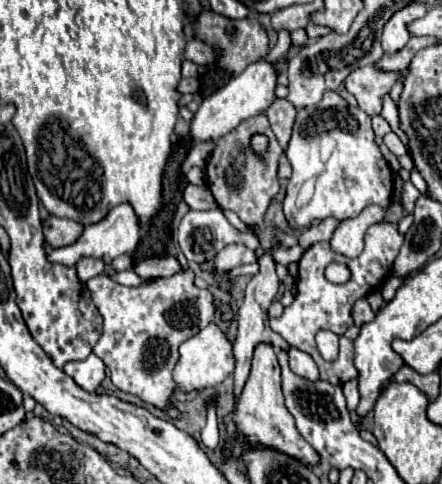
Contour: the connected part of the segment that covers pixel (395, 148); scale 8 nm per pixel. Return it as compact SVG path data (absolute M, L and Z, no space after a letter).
M387 133L383 141L385 141L385 145L387 145L387 147L397 155L397 157L401 157L401 155L405 155L405 153L407 153L405 145L401 143L401 139L399 139L395 133Z

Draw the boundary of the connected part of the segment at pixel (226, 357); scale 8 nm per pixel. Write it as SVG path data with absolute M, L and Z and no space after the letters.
M211 323L197 335L193 335L189 341L181 343L179 347L181 359L173 371L175 383L179 391L193 391L193 389L205 389L205 387L215 387L221 383L225 377L229 377L235 369L235 357L233 357L233 343L225 335L225 331L217 325Z

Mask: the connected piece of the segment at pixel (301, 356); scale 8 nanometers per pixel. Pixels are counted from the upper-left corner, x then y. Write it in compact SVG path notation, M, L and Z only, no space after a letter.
M295 347L289 351L289 365L291 365L291 371L295 375L303 375L303 379L319 379L319 369L315 361L307 353Z

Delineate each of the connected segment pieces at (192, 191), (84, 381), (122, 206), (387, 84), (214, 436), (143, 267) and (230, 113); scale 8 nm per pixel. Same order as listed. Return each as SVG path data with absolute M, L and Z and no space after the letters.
M187 183L183 189L183 199L189 209L215 209L217 203L207 185L191 185Z
M93 353L87 359L83 359L83 361L71 361L71 363L67 363L63 367L63 371L71 379L75 379L77 385L81 385L87 391L95 391L101 385L101 381L105 379L105 365Z
M119 203L99 223L87 225L83 235L77 239L77 243L49 251L49 261L61 263L61 265L75 265L81 257L97 257L97 259L103 259L105 263L109 263L123 253L133 253L141 241L141 231L143 231L143 227L141 227L139 217L135 215L133 207L129 203Z
M367 65L351 71L345 79L345 89L357 99L359 107L367 115L377 115L383 105L383 95L391 91L397 81L407 77L407 69L403 71L379 71L375 65Z
M211 397L207 401L207 425L201 431L201 441L205 447L215 449L219 445L219 429L217 429L217 417L215 417L215 407L217 407L217 399Z
M151 257L135 263L133 271L141 279L151 279L151 277L163 277L163 275L173 275L181 269L179 261L175 257Z
M259 59L247 65L247 69L235 75L225 87L217 89L213 95L203 99L201 107L193 113L193 119L189 123L191 139L193 141L219 141L219 137L233 131L245 119L265 113L269 105L275 101L275 87L277 87L277 71L273 63Z

